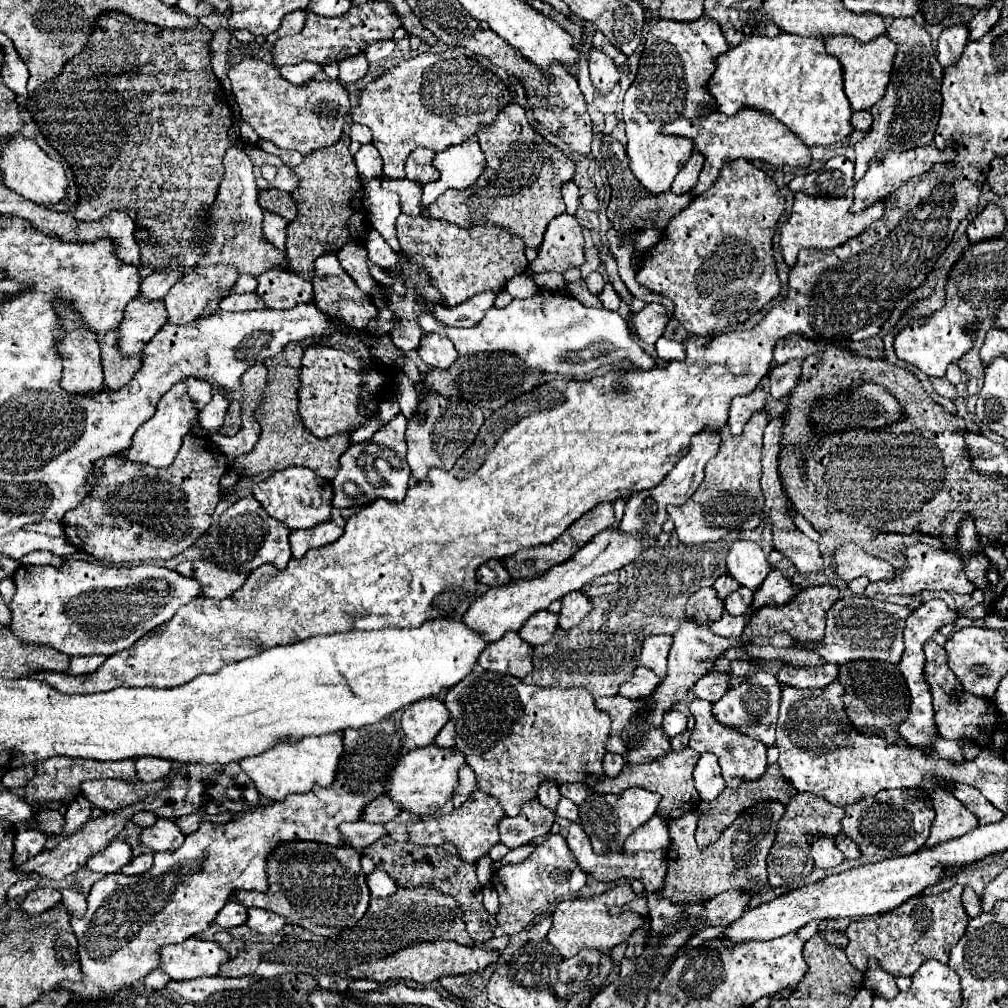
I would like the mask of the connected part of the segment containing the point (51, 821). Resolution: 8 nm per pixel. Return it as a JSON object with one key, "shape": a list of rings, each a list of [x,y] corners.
{"shape":[[[44,810],[34,814],[34,820],[39,830],[46,834],[58,834],[64,824],[64,816],[58,810]]]}

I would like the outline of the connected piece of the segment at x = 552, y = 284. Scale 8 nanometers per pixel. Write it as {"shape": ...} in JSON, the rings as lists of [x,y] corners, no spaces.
{"shape":[[[526,270],[526,274],[536,282],[538,288],[544,288],[544,290],[556,290],[556,288],[560,288],[560,284],[564,284],[562,274],[556,274],[556,272],[548,272],[548,274],[532,274],[530,270]]]}

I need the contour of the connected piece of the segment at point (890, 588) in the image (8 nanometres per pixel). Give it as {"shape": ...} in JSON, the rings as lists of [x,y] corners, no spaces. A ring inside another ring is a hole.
{"shape":[[[966,516],[964,520],[960,520],[960,526],[958,526],[958,532],[954,538],[956,538],[954,550],[950,546],[934,548],[934,546],[928,546],[924,542],[916,542],[916,544],[908,546],[904,550],[904,558],[908,562],[908,568],[896,570],[892,580],[870,583],[865,589],[865,595],[904,594],[906,596],[908,594],[908,596],[914,596],[914,594],[920,594],[924,590],[946,590],[946,592],[956,592],[956,594],[972,594],[974,584],[968,580],[964,566],[970,560],[970,556],[982,552],[982,542],[980,542],[980,536],[976,534],[976,526],[974,526],[972,516]]]}

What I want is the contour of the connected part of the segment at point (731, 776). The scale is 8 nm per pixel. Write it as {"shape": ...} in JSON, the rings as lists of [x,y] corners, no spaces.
{"shape":[[[692,700],[688,704],[690,714],[696,718],[696,726],[692,730],[690,742],[688,746],[694,748],[696,752],[704,754],[704,752],[712,752],[718,756],[720,768],[722,768],[722,776],[726,780],[726,786],[736,788],[736,784],[740,784],[740,780],[756,780],[766,772],[766,746],[760,740],[754,740],[746,734],[742,734],[740,730],[720,724],[712,712],[712,704],[704,702],[704,700]]]}

